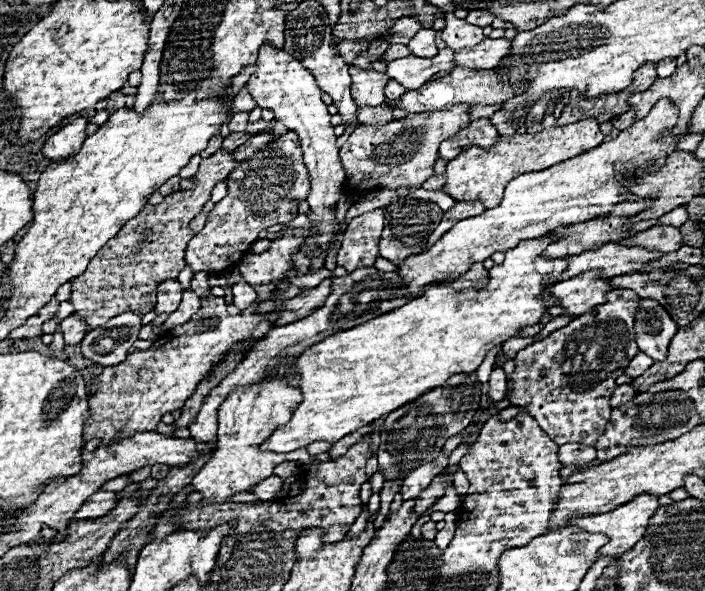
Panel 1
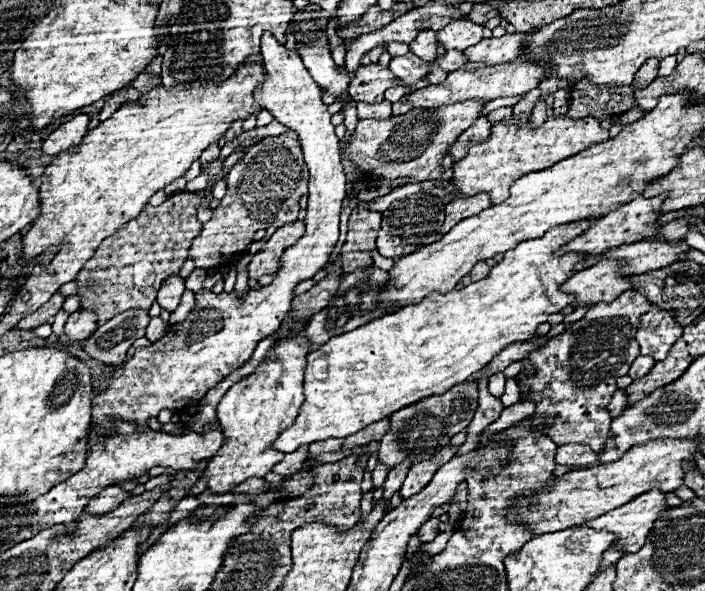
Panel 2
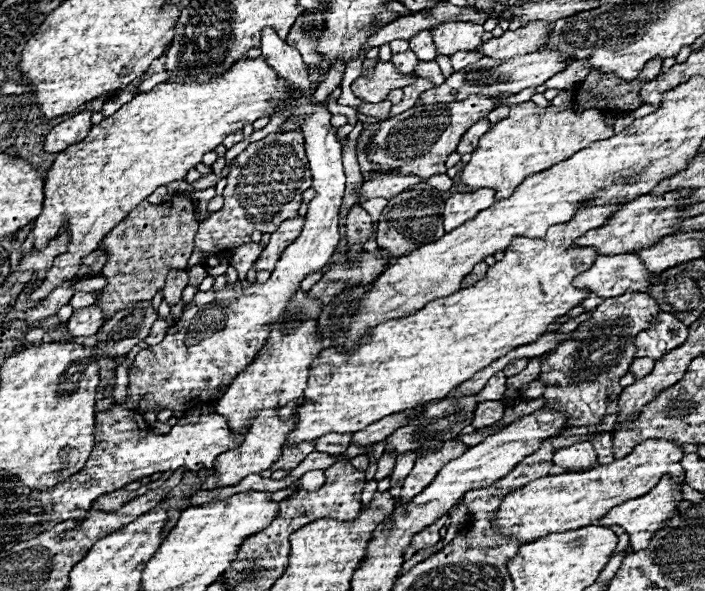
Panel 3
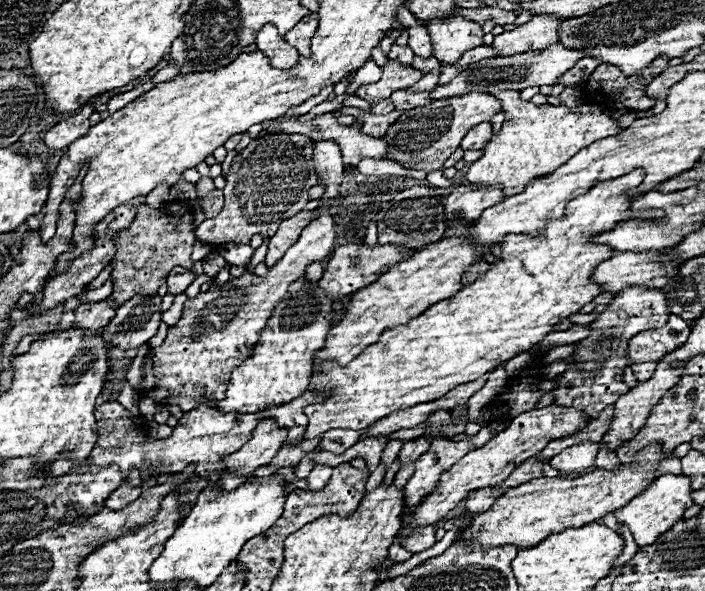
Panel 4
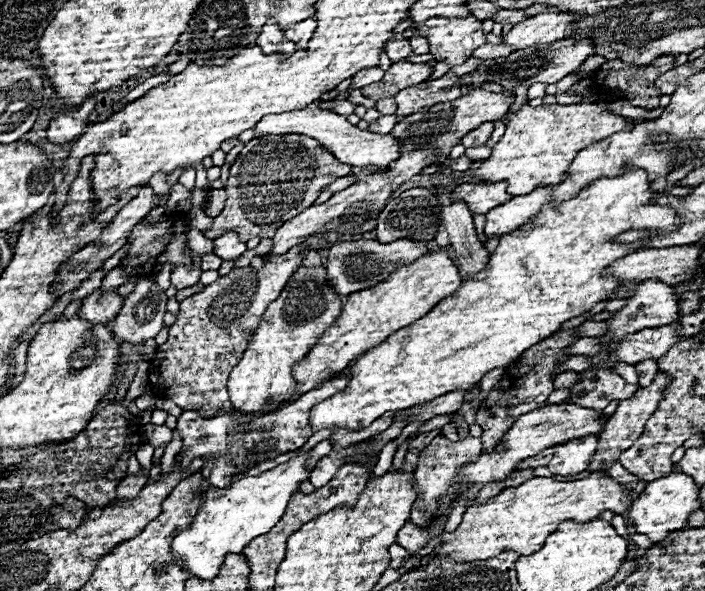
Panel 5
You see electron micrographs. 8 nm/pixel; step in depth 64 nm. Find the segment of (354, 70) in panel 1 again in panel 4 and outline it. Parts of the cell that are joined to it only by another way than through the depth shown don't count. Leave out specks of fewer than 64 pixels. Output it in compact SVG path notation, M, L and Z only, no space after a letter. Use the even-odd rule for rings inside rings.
M388 60L388 64L382 66L382 78L374 84L360 86L356 90L356 96L364 98L368 102L384 100L384 98L390 98L392 92L396 92L396 90L412 88L422 76L424 76L422 70L418 70L414 66L404 66L394 60Z

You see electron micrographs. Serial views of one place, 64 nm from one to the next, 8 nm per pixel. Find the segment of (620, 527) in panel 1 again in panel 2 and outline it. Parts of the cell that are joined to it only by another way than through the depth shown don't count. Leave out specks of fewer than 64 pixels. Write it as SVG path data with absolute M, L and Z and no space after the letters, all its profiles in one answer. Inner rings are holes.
M656 488L594 520L588 520L586 526L608 530L616 534L616 542L624 544L624 552L638 552L646 544L646 536L654 528L654 522L666 508L670 508L666 504L666 494Z

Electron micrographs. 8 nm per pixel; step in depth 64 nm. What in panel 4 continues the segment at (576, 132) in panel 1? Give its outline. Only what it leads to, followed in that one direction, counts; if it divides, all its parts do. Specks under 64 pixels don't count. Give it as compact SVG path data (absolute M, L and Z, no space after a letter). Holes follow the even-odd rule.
M490 86L487 92L502 100L506 120L500 134L494 134L486 142L484 156L474 164L470 164L466 180L482 186L502 184L504 196L522 192L530 180L554 172L556 168L566 164L566 160L570 160L578 150L586 148L588 144L600 138L608 138L620 132L618 120L610 116L606 106L600 104L582 104L576 108L564 104L536 106L532 102L521 100L518 91L501 90Z

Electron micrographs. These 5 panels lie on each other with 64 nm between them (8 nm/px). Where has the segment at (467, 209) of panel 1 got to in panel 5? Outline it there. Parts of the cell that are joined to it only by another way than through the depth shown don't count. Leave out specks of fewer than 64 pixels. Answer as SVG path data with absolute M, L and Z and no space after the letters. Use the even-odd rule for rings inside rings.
M506 182L498 184L460 184L454 188L454 196L458 200L464 200L472 214L486 214L490 208L496 208L498 204L506 204L506 200L512 198L512 194L506 192Z

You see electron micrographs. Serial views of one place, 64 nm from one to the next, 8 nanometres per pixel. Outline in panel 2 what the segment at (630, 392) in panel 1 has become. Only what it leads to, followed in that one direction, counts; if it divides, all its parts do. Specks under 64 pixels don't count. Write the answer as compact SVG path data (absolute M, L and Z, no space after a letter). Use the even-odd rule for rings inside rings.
M618 389L612 396L608 404L608 410L611 418L616 418L624 410L627 402L626 396L624 395L626 395L625 389Z

